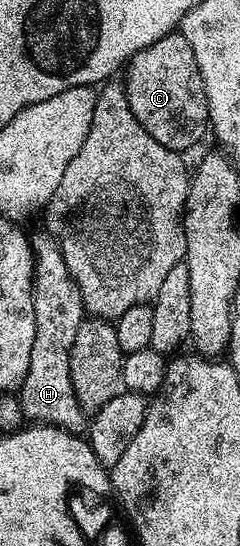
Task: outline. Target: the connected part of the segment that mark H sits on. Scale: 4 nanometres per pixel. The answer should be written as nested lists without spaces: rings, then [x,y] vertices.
[[[40,231],[31,236],[35,346],[31,346],[31,366],[27,366],[27,378],[23,378],[19,389],[22,414],[26,421],[81,434],[87,428],[87,413],[79,406],[79,398],[75,398],[71,386],[71,346],[75,342],[75,330],[79,330],[87,313],[79,286],[71,278],[67,262],[63,262],[61,248],[48,231]]]

